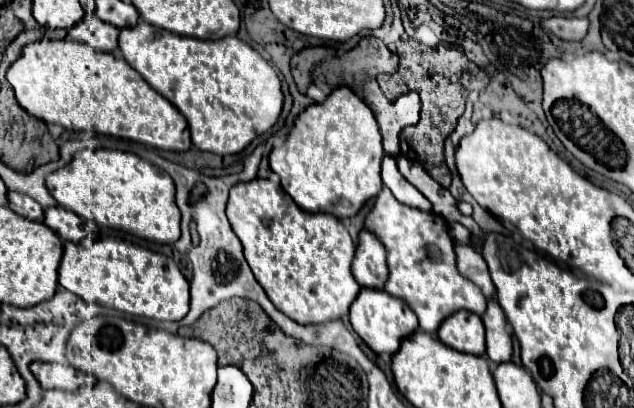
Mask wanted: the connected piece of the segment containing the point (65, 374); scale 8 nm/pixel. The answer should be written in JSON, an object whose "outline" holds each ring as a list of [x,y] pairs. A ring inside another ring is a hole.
{"outline":[[[33,362],[29,366],[37,382],[43,390],[59,388],[59,390],[77,390],[83,384],[93,384],[95,378],[69,366],[69,364],[49,364],[49,362]]]}

